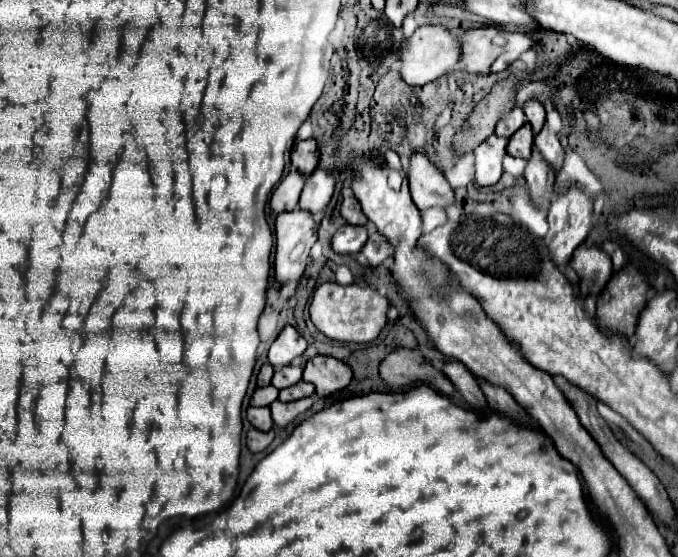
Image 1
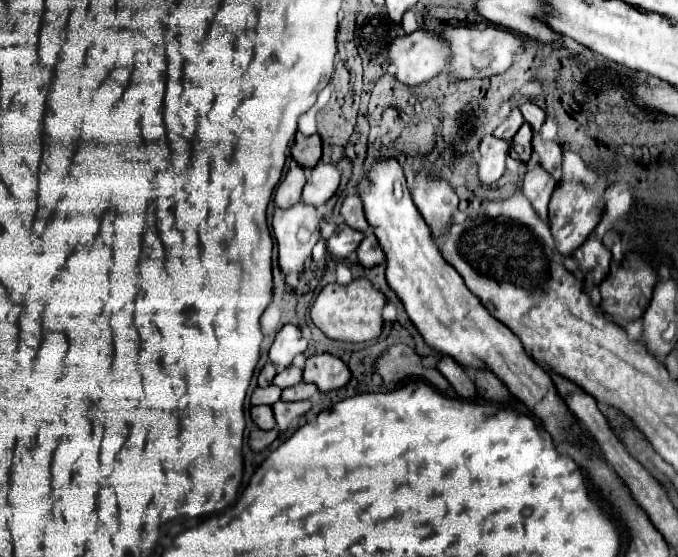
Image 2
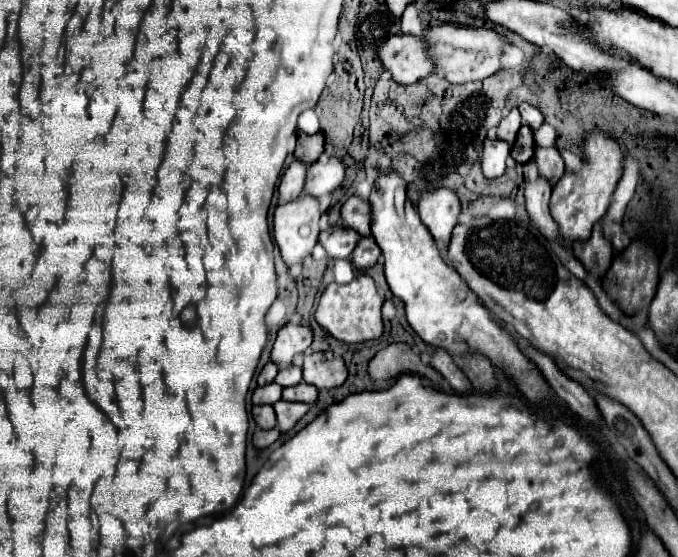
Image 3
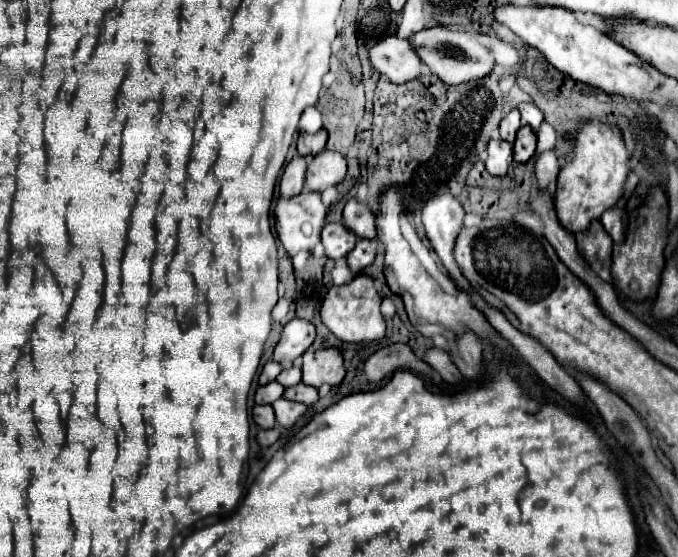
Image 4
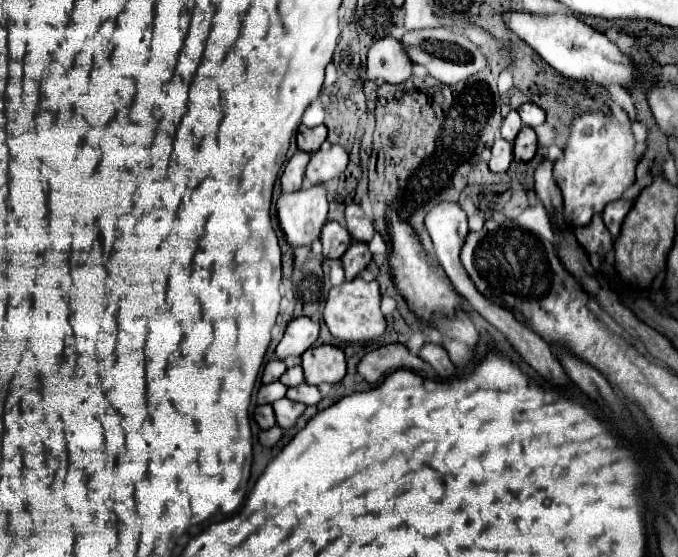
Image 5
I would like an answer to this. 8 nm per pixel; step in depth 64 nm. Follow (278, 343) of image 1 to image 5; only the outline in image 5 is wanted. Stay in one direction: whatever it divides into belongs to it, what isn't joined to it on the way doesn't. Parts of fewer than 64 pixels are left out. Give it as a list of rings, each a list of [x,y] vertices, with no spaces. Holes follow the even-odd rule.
[[[308,316],[294,318],[288,324],[284,338],[280,340],[280,344],[276,348],[276,356],[280,360],[284,360],[288,356],[302,356],[308,348],[312,348],[312,344],[318,338],[318,332],[320,332],[320,326],[312,318],[308,318]]]

